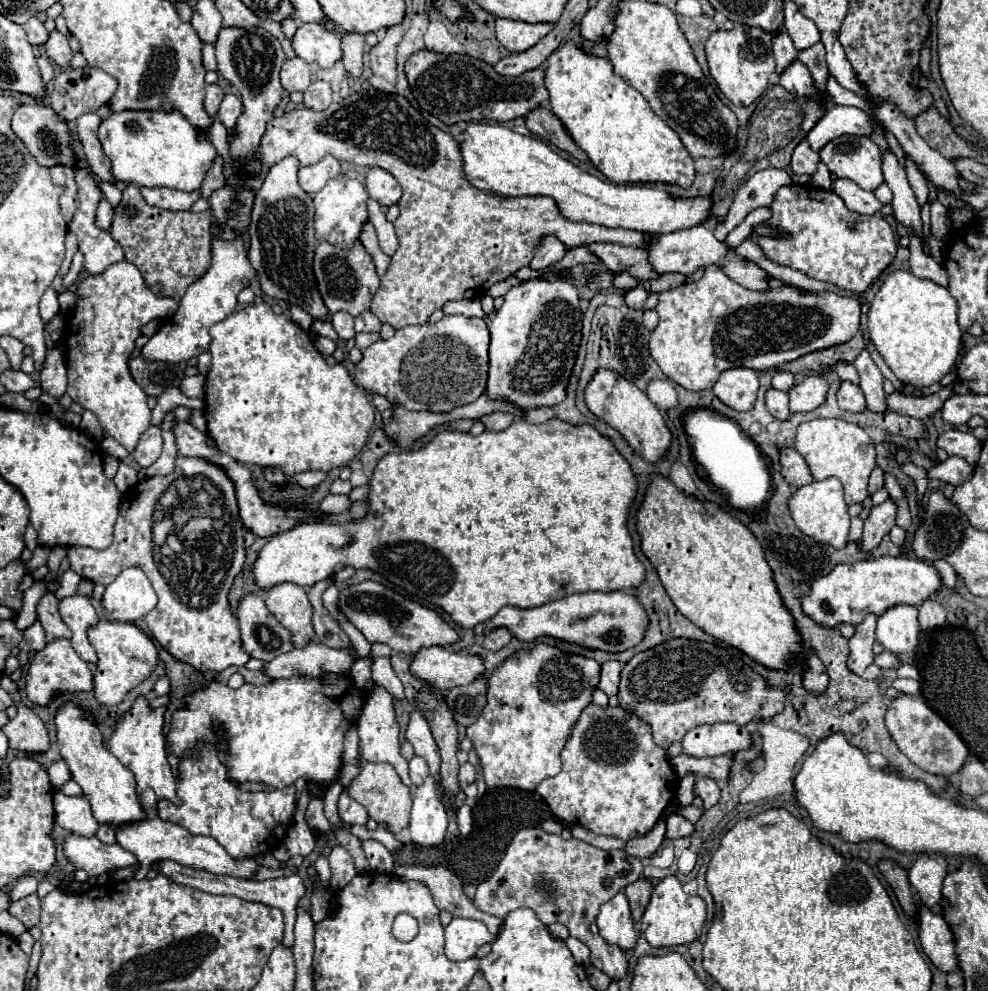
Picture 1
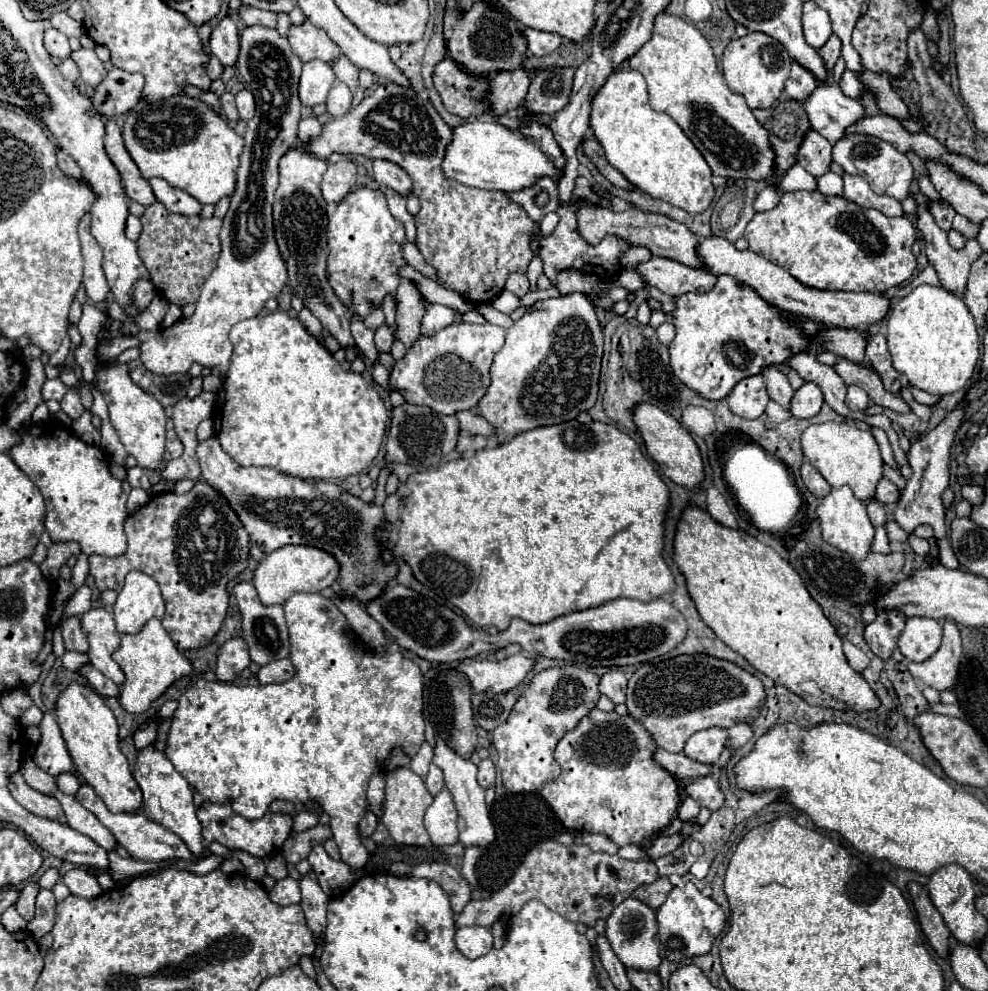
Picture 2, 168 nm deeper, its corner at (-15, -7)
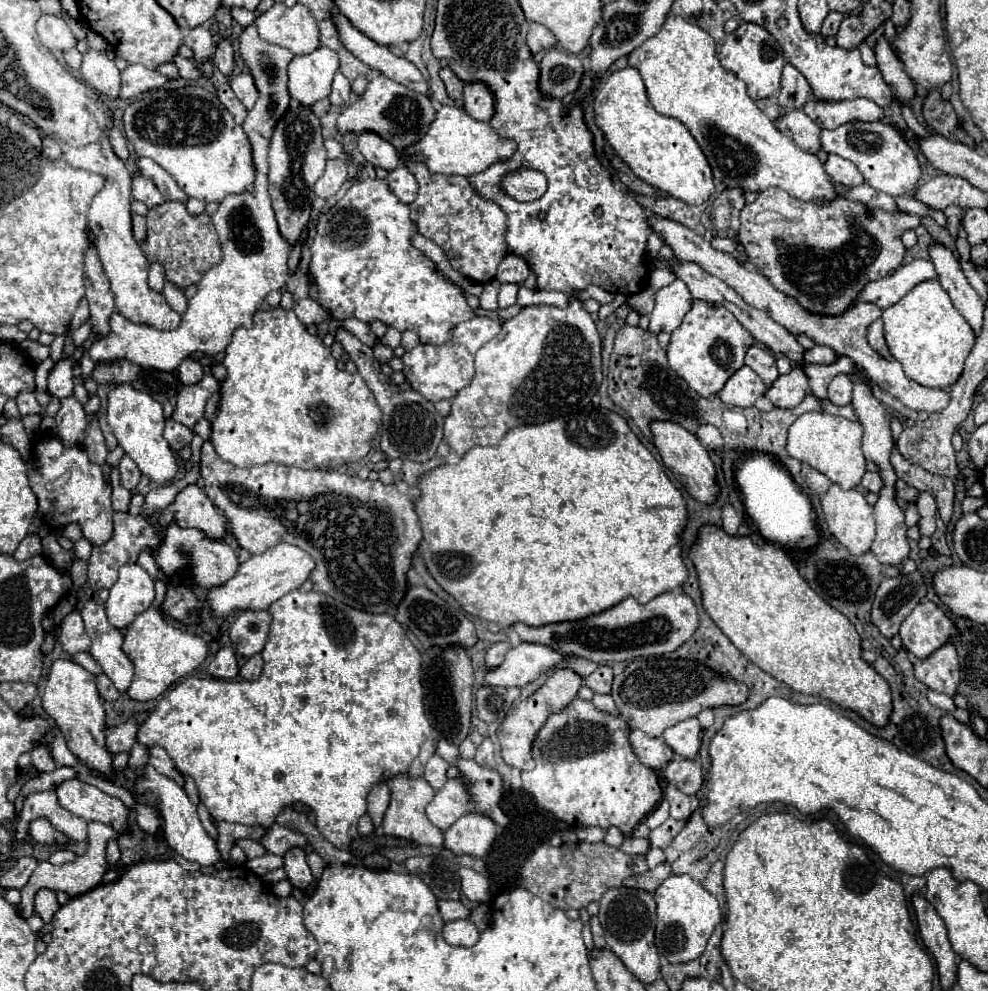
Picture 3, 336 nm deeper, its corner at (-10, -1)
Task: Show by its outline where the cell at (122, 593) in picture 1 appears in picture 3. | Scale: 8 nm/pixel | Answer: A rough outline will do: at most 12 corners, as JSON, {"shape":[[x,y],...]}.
{"shape":[[122,566],[106,600],[108,622],[126,628],[154,602],[154,580]]}

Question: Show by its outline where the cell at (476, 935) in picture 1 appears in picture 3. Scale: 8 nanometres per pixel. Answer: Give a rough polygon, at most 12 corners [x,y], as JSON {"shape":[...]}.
{"shape":[[452,920],[442,938],[452,946],[474,946],[480,934],[470,920]]}

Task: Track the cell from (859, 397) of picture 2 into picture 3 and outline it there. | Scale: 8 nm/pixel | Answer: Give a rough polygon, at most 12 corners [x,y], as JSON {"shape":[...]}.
{"shape":[[838,374],[828,384],[828,400],[846,406],[852,400],[852,382]]}

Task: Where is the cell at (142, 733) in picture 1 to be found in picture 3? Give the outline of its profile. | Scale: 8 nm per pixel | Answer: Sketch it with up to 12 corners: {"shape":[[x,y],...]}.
{"shape":[[154,768],[138,778],[152,792],[170,848],[200,866],[222,860],[186,792]]}

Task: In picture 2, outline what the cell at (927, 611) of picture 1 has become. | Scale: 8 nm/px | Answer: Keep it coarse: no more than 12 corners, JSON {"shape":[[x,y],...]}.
{"shape":[[943,622],[939,650],[923,664],[909,662],[913,678],[935,690],[955,688],[963,658],[961,634]]}

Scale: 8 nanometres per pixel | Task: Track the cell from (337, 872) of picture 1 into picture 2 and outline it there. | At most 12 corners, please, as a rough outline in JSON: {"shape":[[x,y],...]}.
{"shape":[[285,602],[295,678],[197,680],[165,754],[261,818],[317,800],[341,860],[375,770],[423,736],[423,678]]}

